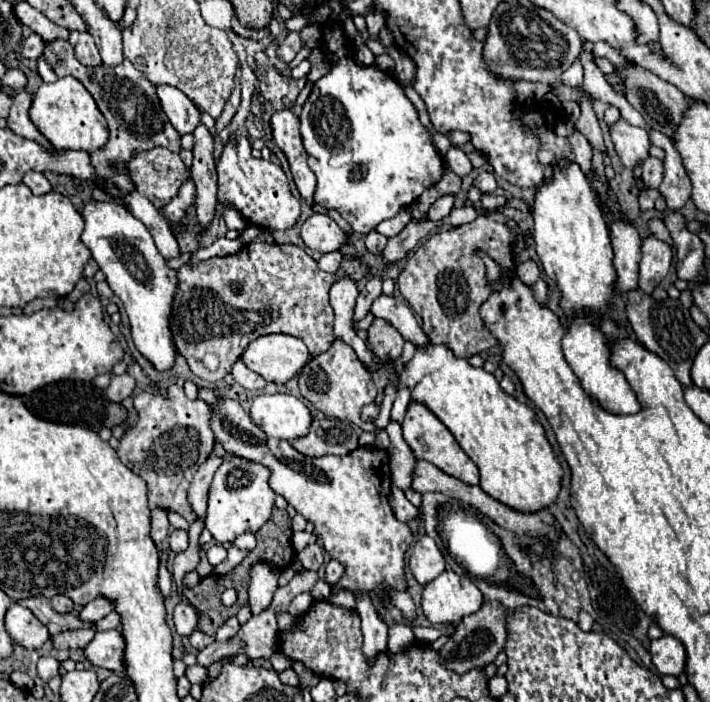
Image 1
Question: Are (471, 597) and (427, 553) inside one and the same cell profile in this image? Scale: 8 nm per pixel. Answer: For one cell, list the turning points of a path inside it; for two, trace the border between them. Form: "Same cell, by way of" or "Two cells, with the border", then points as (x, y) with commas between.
Two cells, with the border (424, 586), (428, 584), (428, 582), (434, 580), (434, 578), (440, 576), (442, 572), (445, 572), (445, 570)

